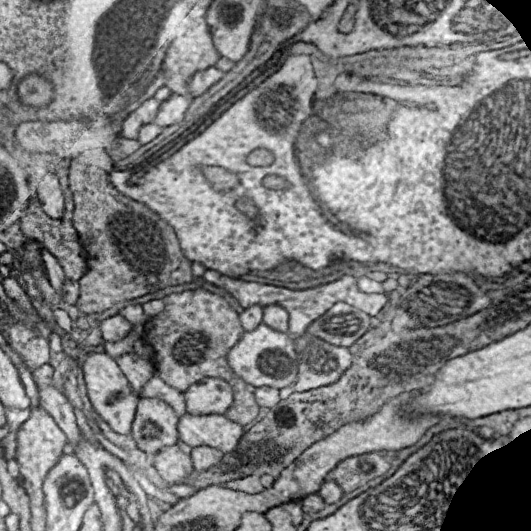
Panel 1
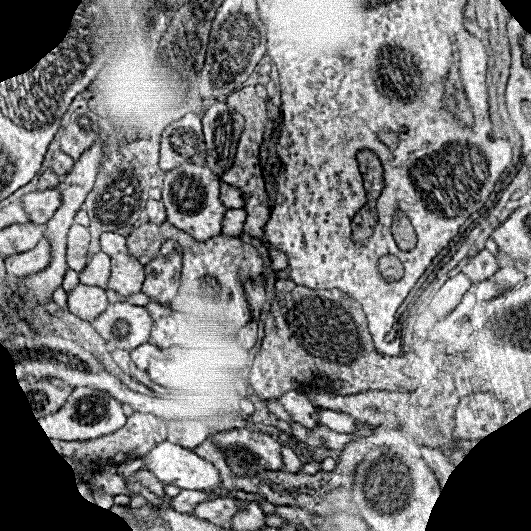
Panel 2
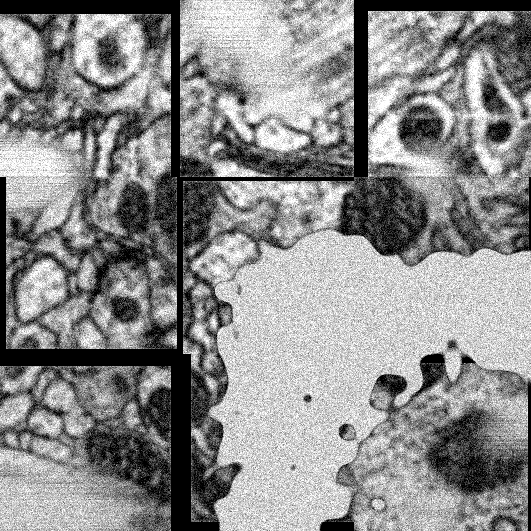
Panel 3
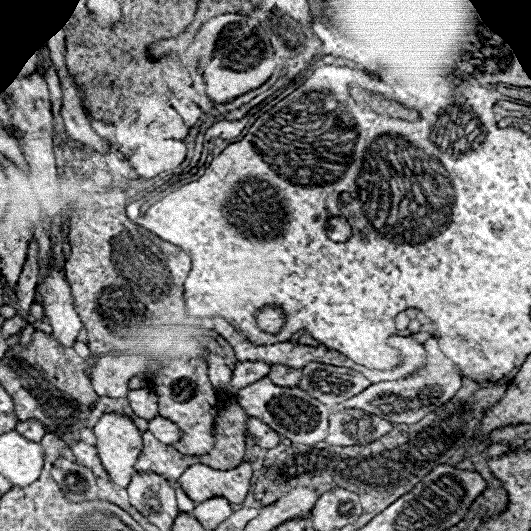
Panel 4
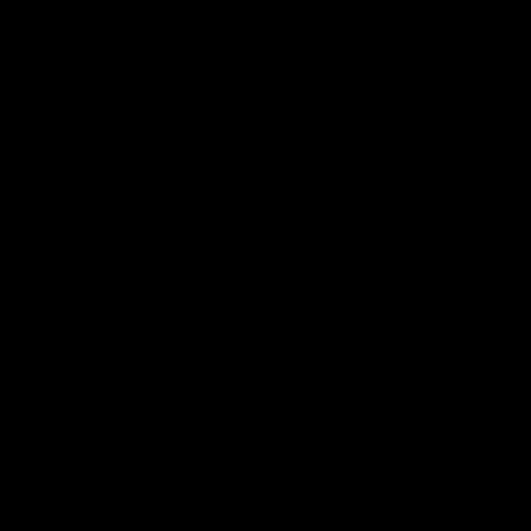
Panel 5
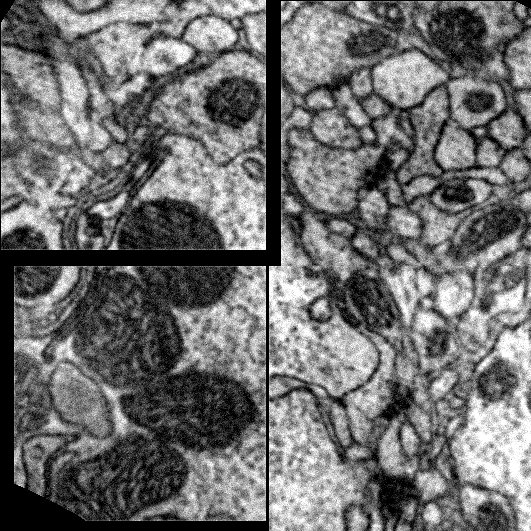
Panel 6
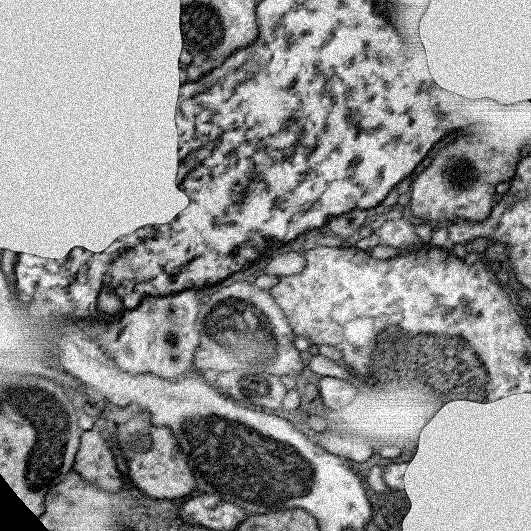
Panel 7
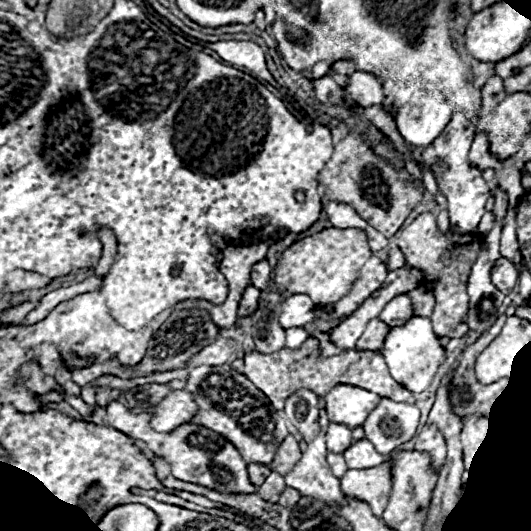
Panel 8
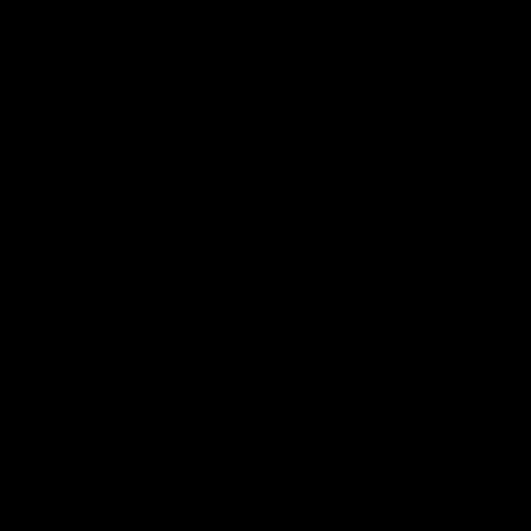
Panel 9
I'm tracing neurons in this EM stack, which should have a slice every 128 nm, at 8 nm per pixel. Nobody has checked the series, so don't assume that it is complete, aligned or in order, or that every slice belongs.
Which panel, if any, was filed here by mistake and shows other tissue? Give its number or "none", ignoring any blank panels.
7

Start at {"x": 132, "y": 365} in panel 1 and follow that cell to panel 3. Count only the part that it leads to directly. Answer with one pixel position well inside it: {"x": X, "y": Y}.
{"x": 60, "y": 321}

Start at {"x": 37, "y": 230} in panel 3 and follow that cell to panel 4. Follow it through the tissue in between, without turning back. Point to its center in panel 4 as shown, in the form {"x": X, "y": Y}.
{"x": 55, "y": 296}

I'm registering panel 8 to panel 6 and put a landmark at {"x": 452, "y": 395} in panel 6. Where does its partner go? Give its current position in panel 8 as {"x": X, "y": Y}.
{"x": 94, "y": 406}

